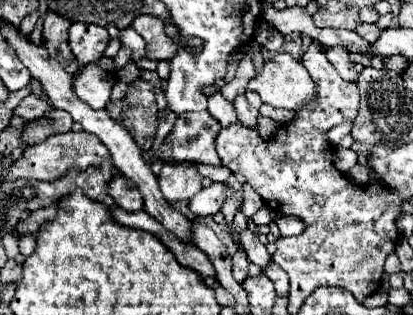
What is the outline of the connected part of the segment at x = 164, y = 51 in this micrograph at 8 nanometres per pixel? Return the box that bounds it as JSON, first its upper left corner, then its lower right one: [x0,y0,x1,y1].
[132,18,178,60]

